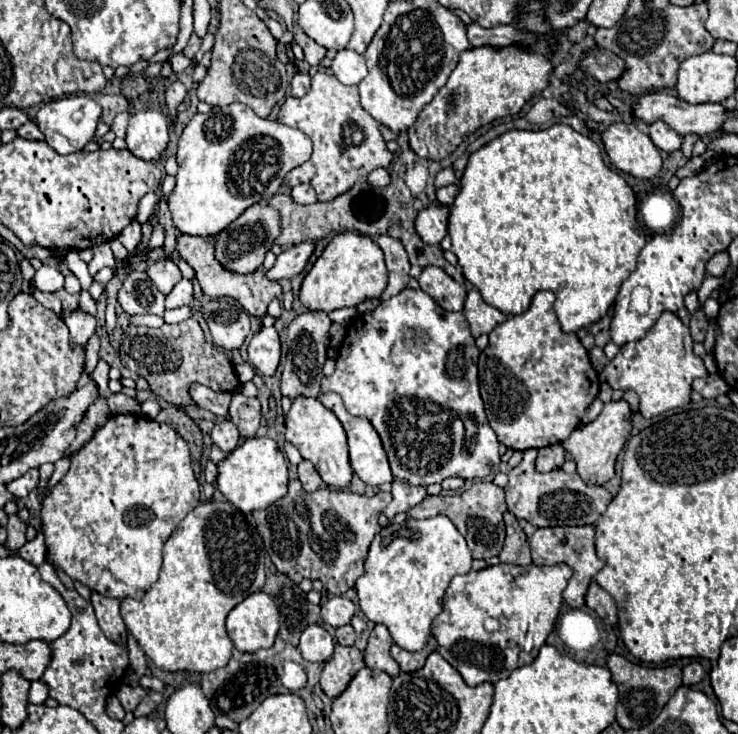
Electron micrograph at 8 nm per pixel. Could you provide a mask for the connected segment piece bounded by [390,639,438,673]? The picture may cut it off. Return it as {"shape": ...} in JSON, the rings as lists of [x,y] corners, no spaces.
{"shape":[[[430,639],[428,645],[426,645],[422,651],[418,651],[418,653],[408,653],[408,651],[400,649],[398,645],[392,645],[390,651],[392,651],[394,661],[400,665],[400,669],[402,669],[404,673],[414,673],[414,671],[418,671],[418,669],[424,665],[426,657],[428,657],[432,651],[436,651],[436,649],[438,649],[438,643],[436,643],[434,639]]]}

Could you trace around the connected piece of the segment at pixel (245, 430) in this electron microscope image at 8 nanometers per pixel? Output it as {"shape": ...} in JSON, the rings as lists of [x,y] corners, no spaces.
{"shape":[[[232,399],[230,419],[238,425],[242,437],[254,437],[260,425],[260,401],[258,399]]]}

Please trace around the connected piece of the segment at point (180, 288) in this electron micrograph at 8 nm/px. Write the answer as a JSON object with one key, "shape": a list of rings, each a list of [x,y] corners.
{"shape":[[[182,279],[168,295],[166,295],[166,309],[176,309],[182,305],[190,305],[192,301],[192,281]]]}

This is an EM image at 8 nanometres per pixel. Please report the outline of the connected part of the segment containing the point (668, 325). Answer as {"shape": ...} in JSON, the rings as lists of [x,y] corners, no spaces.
{"shape":[[[662,313],[642,339],[626,343],[620,349],[620,353],[610,361],[602,375],[612,389],[634,391],[640,397],[640,413],[650,419],[674,407],[688,405],[692,381],[696,377],[708,377],[708,371],[704,361],[692,353],[692,337],[688,327],[674,313]]]}

